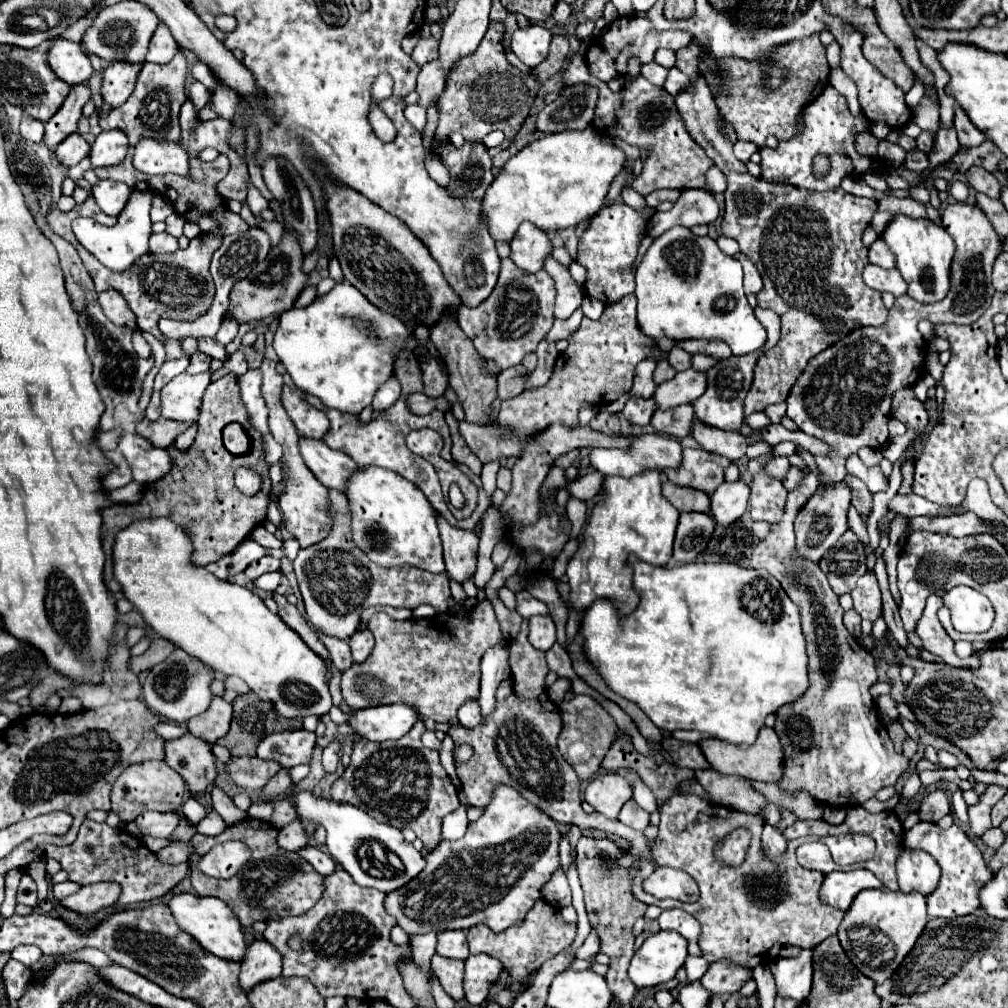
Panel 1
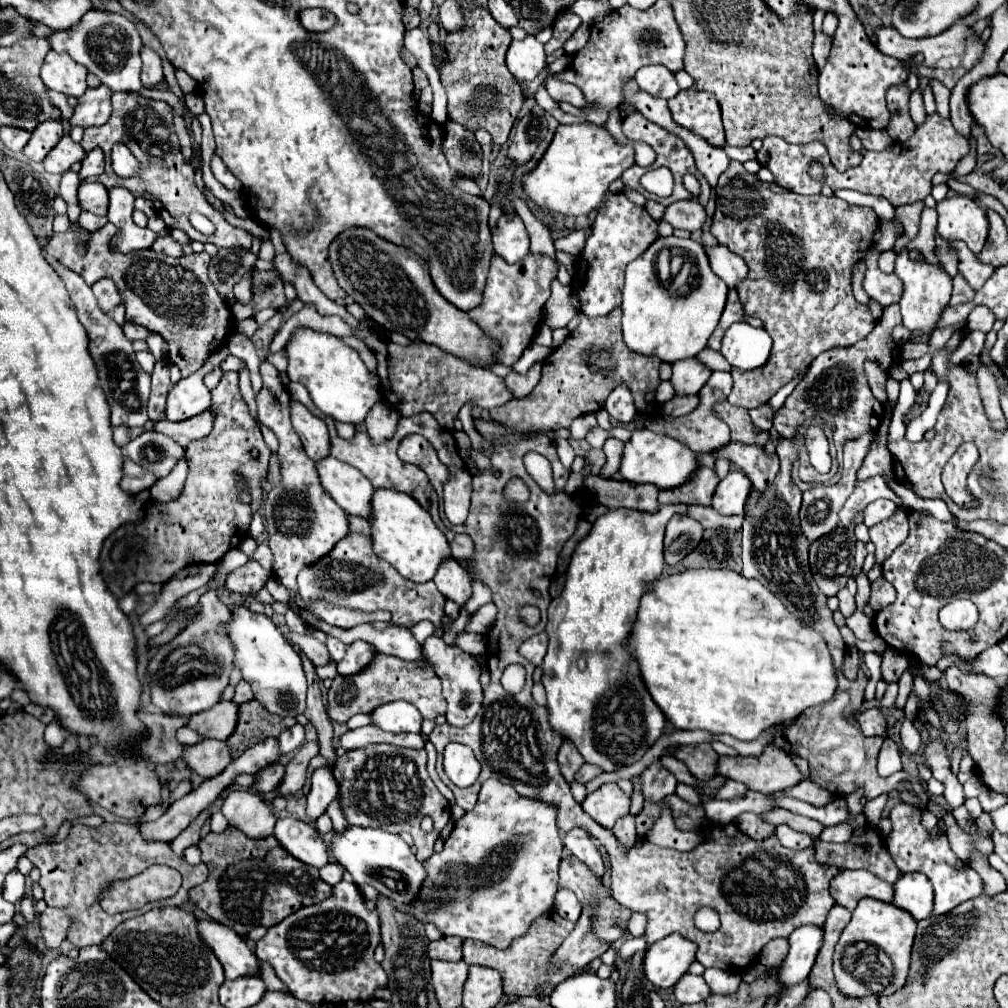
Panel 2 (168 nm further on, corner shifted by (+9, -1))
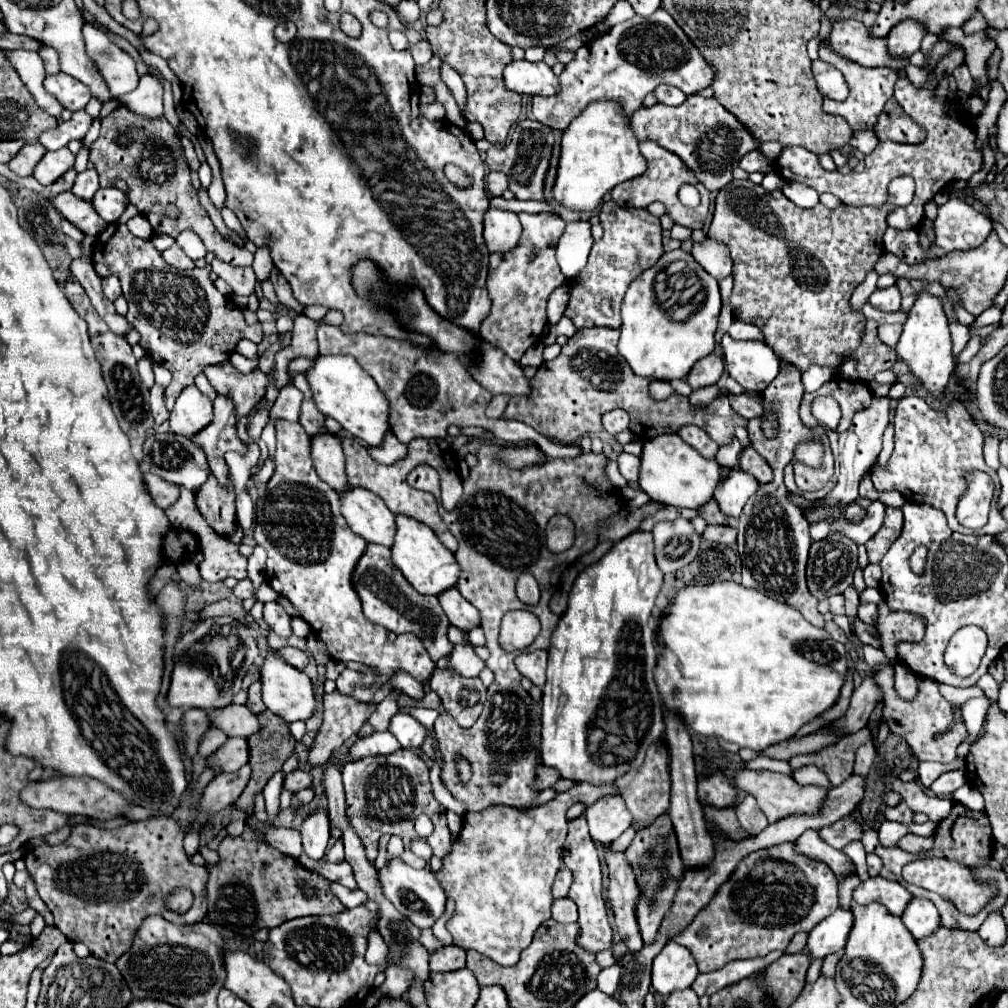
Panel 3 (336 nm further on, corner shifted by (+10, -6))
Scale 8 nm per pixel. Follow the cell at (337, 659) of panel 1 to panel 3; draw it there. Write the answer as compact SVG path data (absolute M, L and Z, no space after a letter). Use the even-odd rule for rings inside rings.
M284 647L282 649L282 657L290 663L290 665L294 665L294 667L298 667L298 669L304 669L306 665L308 665L308 653L306 651L302 651L302 649L296 649L296 647Z

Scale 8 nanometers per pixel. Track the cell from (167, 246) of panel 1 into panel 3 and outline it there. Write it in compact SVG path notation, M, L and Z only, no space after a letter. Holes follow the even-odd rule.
M172 245L170 249L166 249L166 251L162 253L162 257L164 257L164 261L166 261L168 265L172 265L172 267L180 267L180 269L192 269L192 267L194 267L194 261L192 261L178 245Z

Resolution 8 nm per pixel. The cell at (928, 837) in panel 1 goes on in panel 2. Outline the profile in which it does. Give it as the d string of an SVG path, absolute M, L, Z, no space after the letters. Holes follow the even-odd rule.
M899 802L891 810L889 818L893 822L893 832L887 840L887 850L901 872L923 872L931 880L931 884L935 888L935 912L933 912L935 916L947 914L961 902L983 894L983 880L979 878L979 874L973 868L967 868L953 854L953 850L947 842L947 836L939 836L937 840L931 840L929 832L921 826L921 812L917 806Z

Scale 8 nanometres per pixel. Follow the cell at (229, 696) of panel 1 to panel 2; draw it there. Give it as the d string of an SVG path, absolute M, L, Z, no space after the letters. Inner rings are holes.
M241 680L237 686L235 686L235 698L233 698L233 702L235 704L243 704L243 702L249 702L249 700L253 700L255 696L253 696L253 690L251 690L251 686L245 682L245 680Z

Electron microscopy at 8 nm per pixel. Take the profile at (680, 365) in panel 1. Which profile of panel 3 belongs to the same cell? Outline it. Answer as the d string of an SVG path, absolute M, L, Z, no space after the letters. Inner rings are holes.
M652 381L650 383L650 395L654 395L654 399L668 399L674 393L672 385L668 381Z

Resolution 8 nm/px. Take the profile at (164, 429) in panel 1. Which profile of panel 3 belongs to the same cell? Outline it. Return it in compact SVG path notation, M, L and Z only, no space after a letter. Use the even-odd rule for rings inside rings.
M222 395L214 401L214 419L202 431L198 431L192 441L208 455L210 469L216 473L220 483L226 483L228 467L224 461L226 451L236 451L240 455L246 453L246 443L242 443L236 435L234 427L234 407L230 399L222 399Z

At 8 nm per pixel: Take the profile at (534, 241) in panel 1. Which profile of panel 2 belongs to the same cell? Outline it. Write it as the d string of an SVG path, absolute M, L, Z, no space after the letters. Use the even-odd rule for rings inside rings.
M503 214L497 220L497 226L491 236L495 254L507 258L507 262L519 262L523 256L529 254L529 236L517 214L511 214L511 218Z

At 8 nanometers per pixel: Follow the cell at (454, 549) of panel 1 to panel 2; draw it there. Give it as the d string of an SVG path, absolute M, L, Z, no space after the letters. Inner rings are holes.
M447 558L439 566L439 570L437 570L435 578L433 578L439 592L447 600L455 602L457 606L465 606L467 600L471 598L471 582L469 582L467 572L463 572L463 570L465 568L459 566L459 562L455 558Z

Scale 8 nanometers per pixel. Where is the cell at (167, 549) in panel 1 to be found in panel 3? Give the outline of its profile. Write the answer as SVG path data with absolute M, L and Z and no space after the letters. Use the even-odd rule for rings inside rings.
M268 649L268 655L260 667L260 683L262 683L262 701L264 701L266 709L270 709L274 715L282 717L288 723L306 721L312 715L314 691L312 691L310 677L304 671L286 663L282 659L282 655L278 655L276 649Z

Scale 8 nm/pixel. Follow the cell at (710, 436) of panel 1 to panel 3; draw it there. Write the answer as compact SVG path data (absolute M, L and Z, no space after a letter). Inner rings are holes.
M746 447L740 453L740 469L748 475L754 475L758 479L758 483L768 483L772 479L772 471L770 465L766 463L766 459L762 459L762 455L758 455L756 449Z

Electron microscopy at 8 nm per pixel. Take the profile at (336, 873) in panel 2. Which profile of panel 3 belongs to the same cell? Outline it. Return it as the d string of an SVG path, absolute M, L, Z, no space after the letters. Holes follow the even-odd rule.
M336 881L330 883L330 889L332 889L332 893L334 893L346 907L358 907L358 905L362 905L362 903L366 901L366 893L360 891L360 889L352 891L352 889L336 883Z

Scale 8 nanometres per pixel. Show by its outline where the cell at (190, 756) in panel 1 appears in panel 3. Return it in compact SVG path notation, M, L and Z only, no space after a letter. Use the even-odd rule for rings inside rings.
M232 737L224 745L220 745L208 759L206 765L218 773L232 773L238 771L242 765L248 763L246 757L246 741L242 737Z

